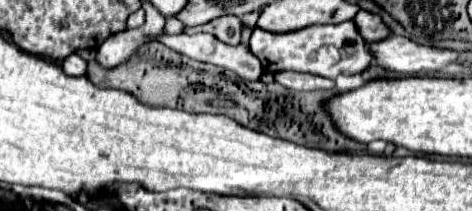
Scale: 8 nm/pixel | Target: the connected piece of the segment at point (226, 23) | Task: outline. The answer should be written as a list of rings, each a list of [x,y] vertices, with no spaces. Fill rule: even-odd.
[[[220,16],[208,24],[202,24],[202,26],[194,26],[194,28],[184,26],[184,34],[196,34],[196,32],[210,32],[226,44],[240,44],[242,20],[238,16]]]

